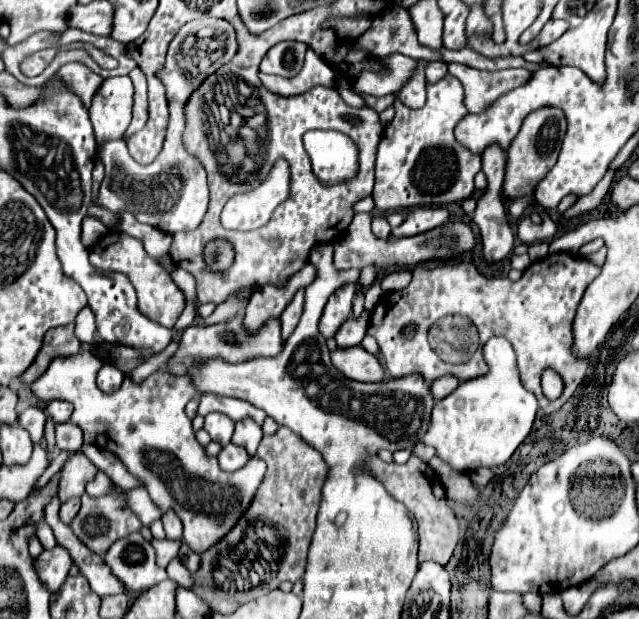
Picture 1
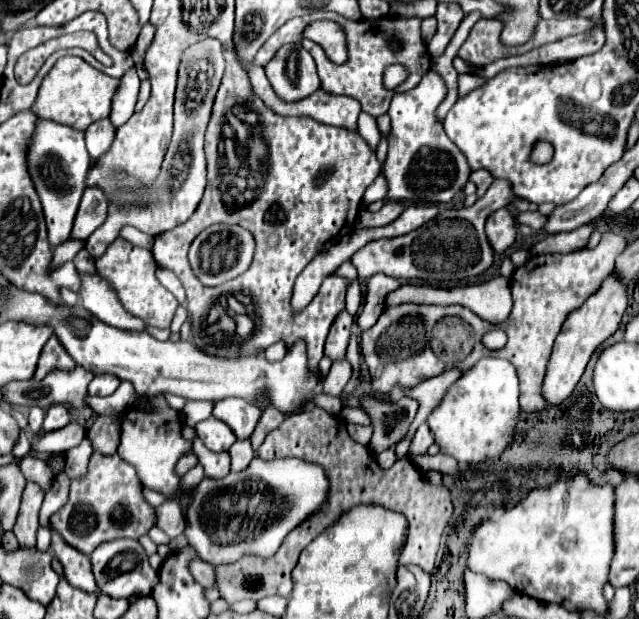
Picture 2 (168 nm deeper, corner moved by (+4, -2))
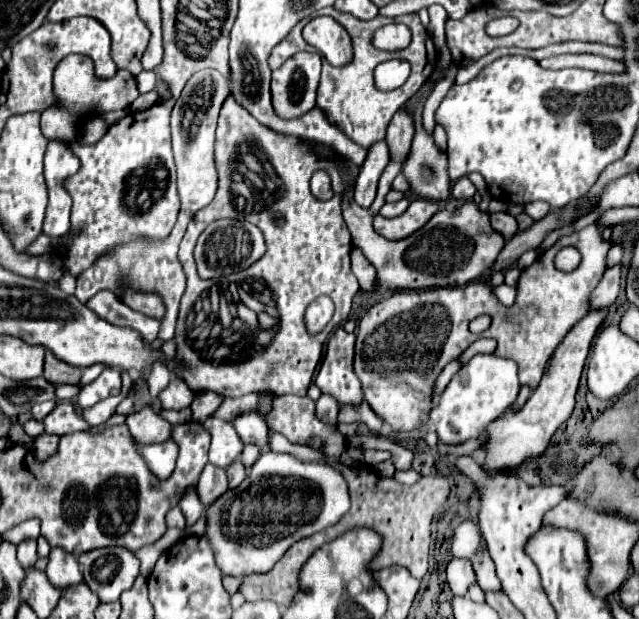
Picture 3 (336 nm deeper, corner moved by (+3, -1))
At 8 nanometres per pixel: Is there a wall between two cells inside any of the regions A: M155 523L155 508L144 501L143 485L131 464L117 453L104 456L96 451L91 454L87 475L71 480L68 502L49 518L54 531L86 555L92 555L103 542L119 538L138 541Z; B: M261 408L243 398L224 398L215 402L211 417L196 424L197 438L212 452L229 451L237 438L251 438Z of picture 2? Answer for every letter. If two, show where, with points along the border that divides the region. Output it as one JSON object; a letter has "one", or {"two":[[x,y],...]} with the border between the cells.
{"A":"one","B":{"two":[[211,417],[221,419],[237,437]]}}

